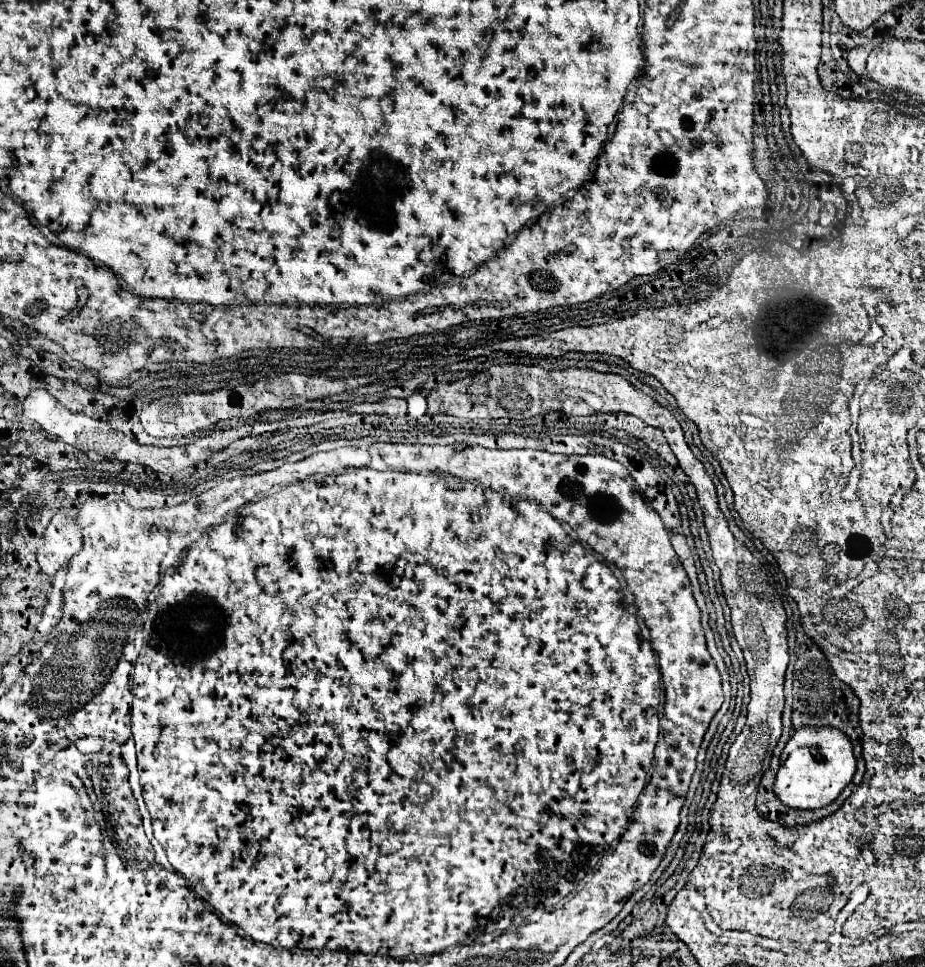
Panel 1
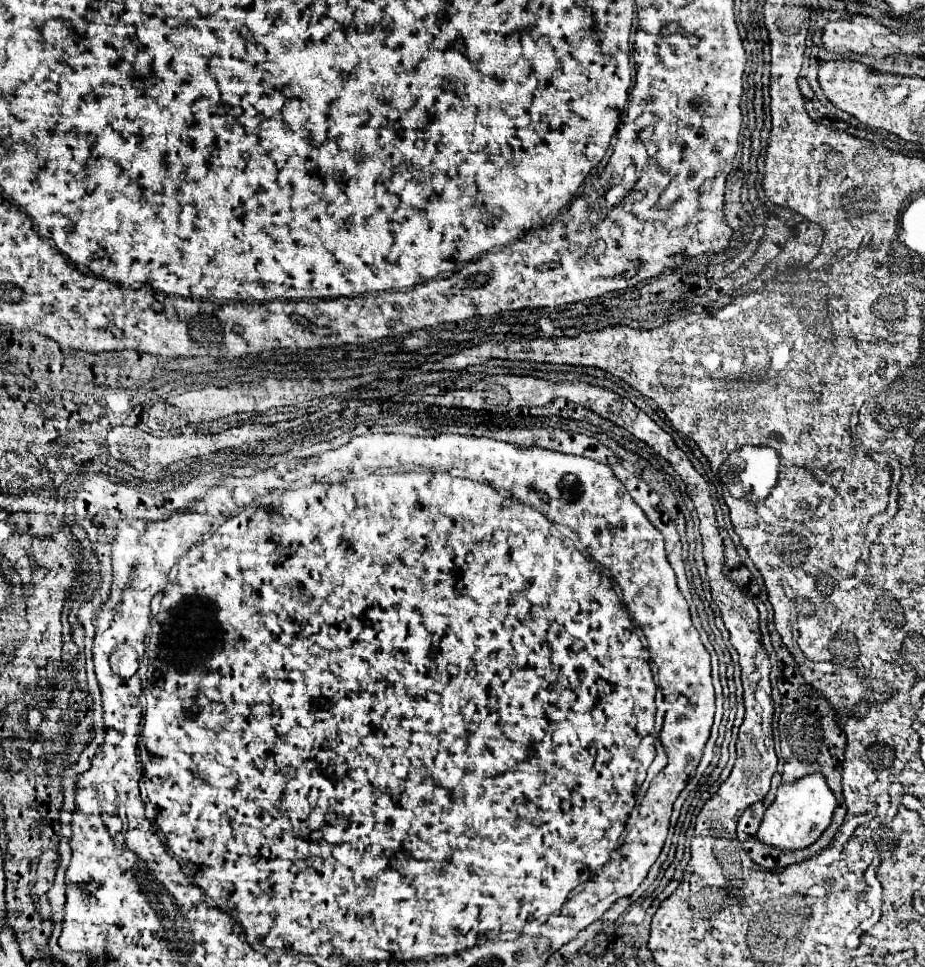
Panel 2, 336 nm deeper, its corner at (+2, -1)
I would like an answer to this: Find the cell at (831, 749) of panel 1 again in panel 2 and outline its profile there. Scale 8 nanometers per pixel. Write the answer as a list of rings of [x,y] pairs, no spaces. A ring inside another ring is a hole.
[[[811,773],[793,783],[783,783],[777,789],[775,801],[767,807],[757,837],[777,849],[803,849],[817,841],[817,837],[829,827],[837,799],[821,773]]]

